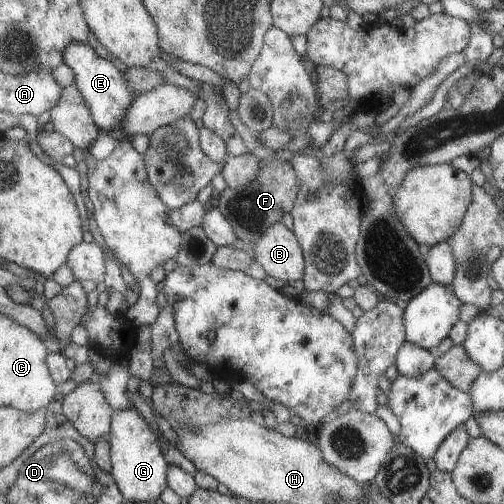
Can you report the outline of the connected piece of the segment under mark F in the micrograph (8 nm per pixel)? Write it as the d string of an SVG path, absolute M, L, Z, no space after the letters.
M269 153L267 156L259 157L259 170L253 180L249 180L239 190L225 188L223 192L219 192L217 200L225 200L221 208L225 214L223 218L229 222L235 238L243 243L255 244L265 234L265 230L280 222L285 214L290 214L296 198L297 186L299 182L289 161L286 161L282 155Z

